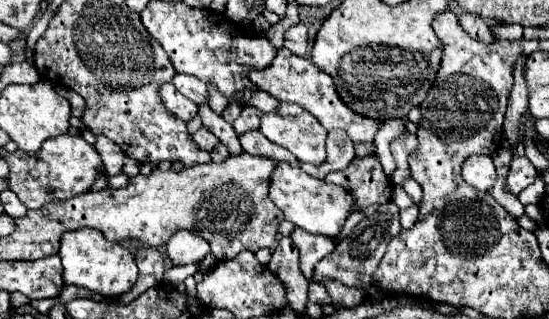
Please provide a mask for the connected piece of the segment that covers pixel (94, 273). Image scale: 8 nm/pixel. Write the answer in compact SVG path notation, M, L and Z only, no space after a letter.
M82 228L66 232L60 240L60 258L64 268L64 282L90 288L104 296L120 296L128 292L138 276L138 266L134 256L120 244L108 242L100 230Z

